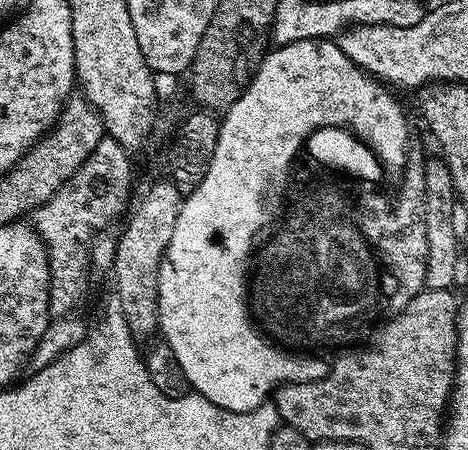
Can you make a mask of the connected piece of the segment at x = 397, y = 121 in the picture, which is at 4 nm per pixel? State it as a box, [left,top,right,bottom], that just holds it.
[156,37,410,413]

